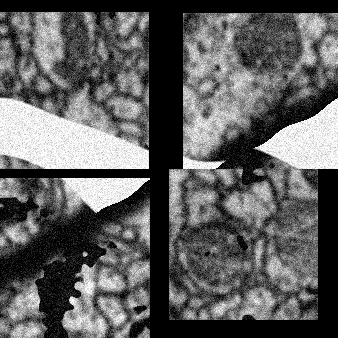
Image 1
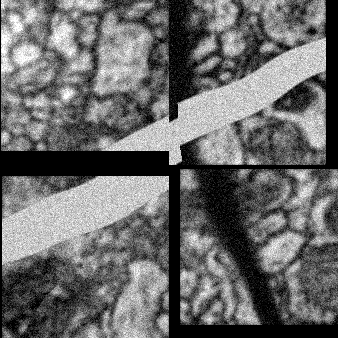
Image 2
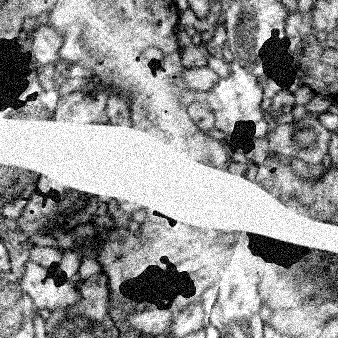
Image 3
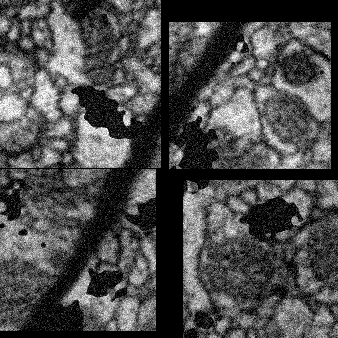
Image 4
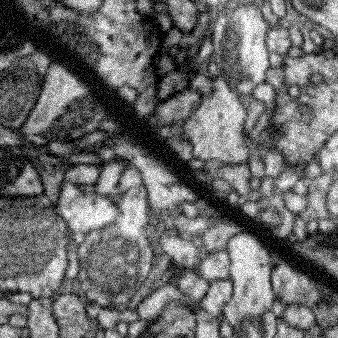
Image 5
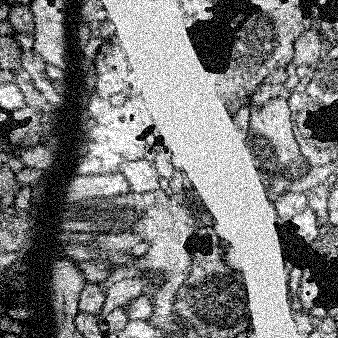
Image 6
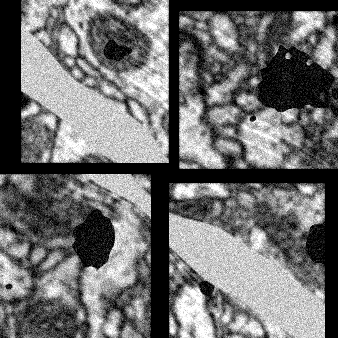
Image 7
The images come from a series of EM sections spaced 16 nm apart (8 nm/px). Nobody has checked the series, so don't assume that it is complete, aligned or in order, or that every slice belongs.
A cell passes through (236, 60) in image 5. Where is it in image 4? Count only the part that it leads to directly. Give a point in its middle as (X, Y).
(85, 34)

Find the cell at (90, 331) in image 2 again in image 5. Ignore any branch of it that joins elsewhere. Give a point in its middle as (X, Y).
(302, 318)

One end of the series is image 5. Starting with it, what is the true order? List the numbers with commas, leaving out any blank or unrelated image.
5, 3, 1, 6, 7, 4, 2

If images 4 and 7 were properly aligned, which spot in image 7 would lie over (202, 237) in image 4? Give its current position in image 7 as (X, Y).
(82, 293)

